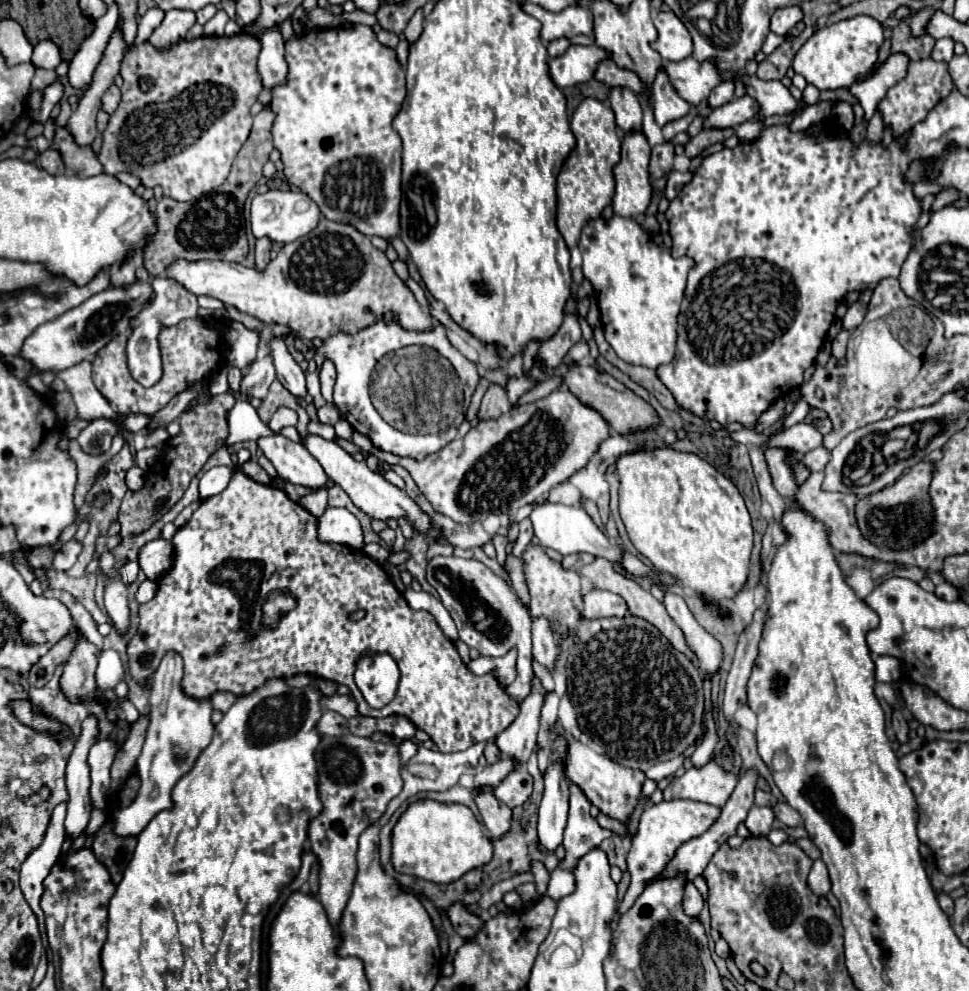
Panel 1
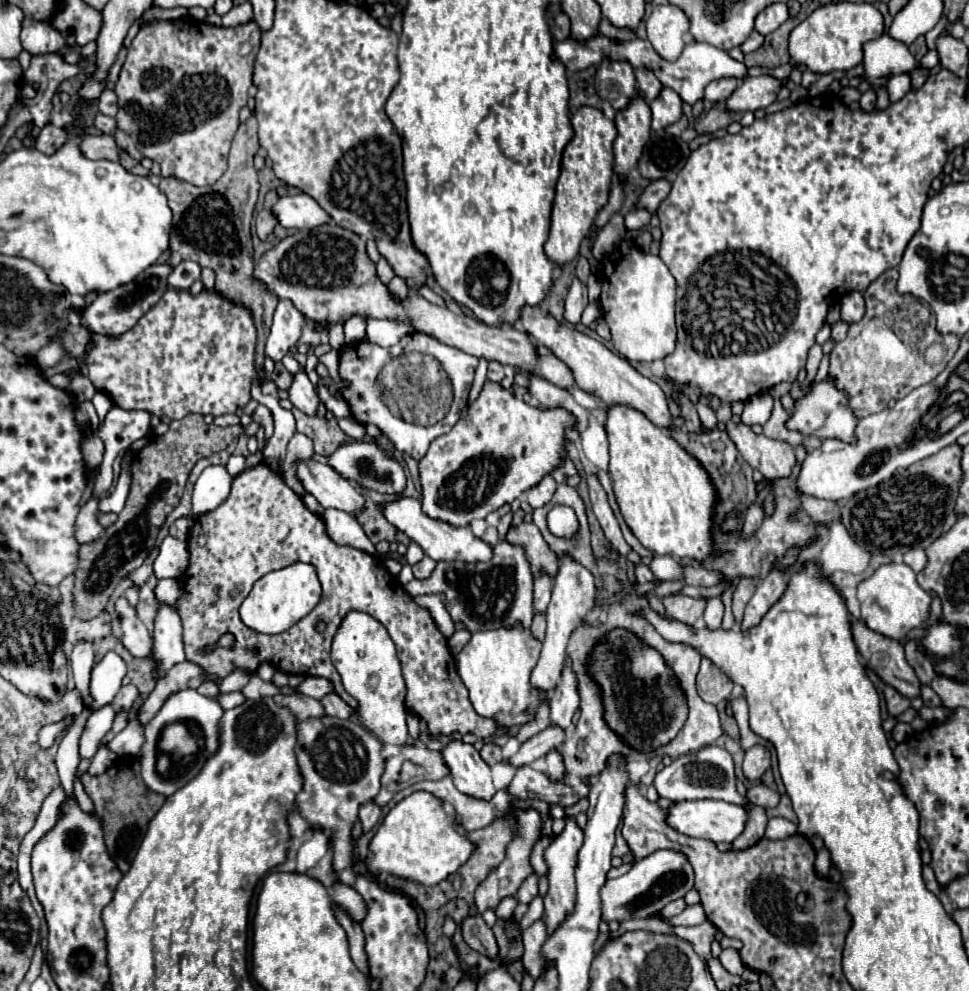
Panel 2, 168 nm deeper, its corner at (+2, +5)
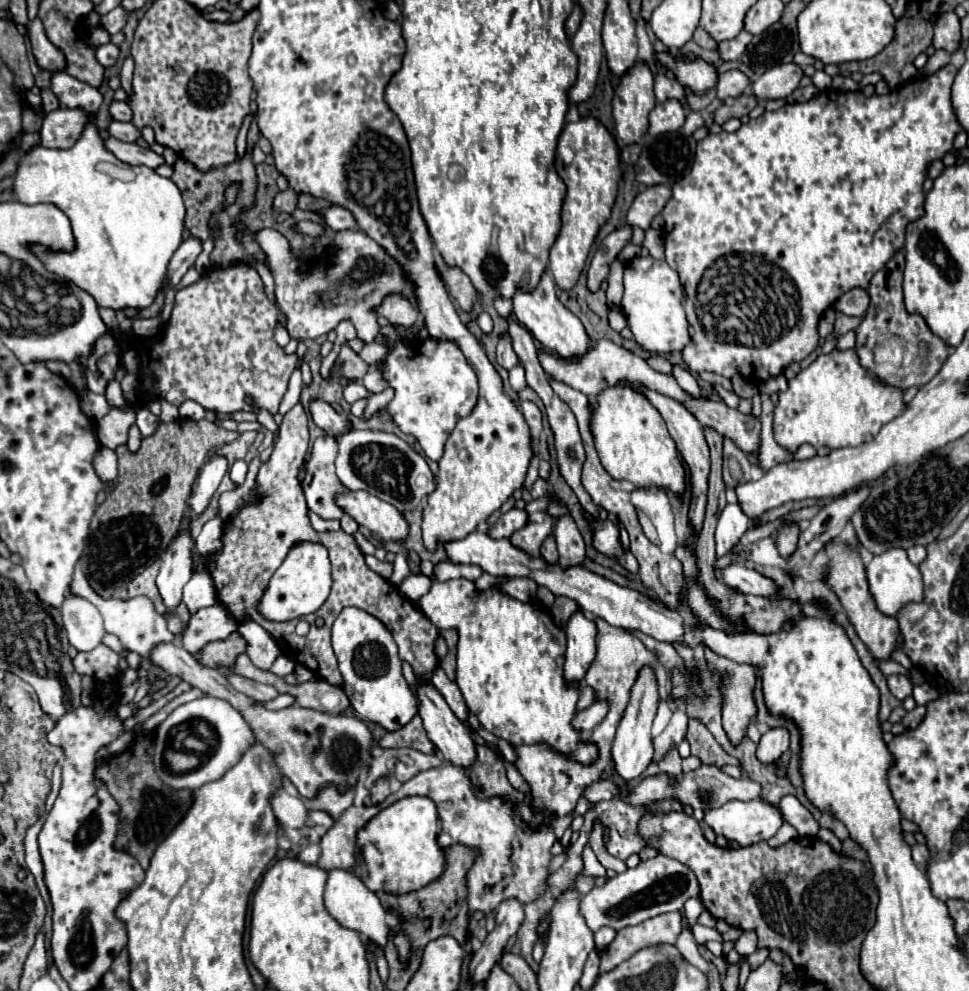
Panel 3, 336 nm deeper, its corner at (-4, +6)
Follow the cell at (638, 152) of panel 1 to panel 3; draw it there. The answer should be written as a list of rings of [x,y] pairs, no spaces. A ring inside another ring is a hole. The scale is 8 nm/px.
[[[635,64],[619,80],[613,96],[615,132],[623,144],[641,142],[649,128],[649,112],[657,104],[653,94],[653,72],[647,64]]]

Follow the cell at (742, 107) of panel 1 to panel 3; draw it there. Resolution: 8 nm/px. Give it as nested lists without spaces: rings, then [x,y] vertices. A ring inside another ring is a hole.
[[[793,62],[775,66],[751,82],[751,92],[757,100],[787,98],[799,86],[801,76],[803,70]]]

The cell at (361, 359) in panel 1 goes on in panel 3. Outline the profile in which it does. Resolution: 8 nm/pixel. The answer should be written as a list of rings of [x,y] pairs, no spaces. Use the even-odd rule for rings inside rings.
[[[425,338],[409,344],[395,344],[381,362],[383,378],[395,390],[393,400],[385,406],[385,414],[399,426],[403,434],[411,434],[423,448],[425,456],[439,460],[443,444],[455,424],[471,414],[477,402],[477,374],[455,342]]]

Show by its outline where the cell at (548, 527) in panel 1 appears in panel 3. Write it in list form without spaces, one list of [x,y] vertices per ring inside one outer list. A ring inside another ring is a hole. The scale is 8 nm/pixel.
[[[729,564],[723,570],[723,582],[729,588],[735,588],[745,594],[755,594],[755,596],[773,596],[775,584],[773,580],[761,576],[757,570],[749,570],[743,564]]]

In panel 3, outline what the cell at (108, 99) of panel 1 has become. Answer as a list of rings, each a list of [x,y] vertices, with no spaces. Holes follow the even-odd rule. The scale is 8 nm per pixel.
[[[113,100],[111,106],[109,106],[109,112],[111,112],[113,120],[121,120],[121,122],[129,122],[131,120],[131,108],[129,108],[127,102]]]

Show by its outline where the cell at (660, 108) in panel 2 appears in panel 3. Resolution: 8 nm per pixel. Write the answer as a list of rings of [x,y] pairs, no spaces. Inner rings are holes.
[[[667,100],[657,104],[649,114],[649,134],[659,136],[667,132],[675,132],[685,122],[685,108],[679,100]]]

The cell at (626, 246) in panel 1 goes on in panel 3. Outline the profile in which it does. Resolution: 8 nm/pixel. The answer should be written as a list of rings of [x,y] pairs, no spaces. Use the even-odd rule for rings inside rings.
[[[637,256],[625,266],[625,292],[621,300],[621,312],[627,318],[627,326],[633,332],[633,340],[653,356],[667,352],[681,352],[689,342],[689,324],[683,310],[683,288],[679,274],[667,266],[665,260],[651,256]]]

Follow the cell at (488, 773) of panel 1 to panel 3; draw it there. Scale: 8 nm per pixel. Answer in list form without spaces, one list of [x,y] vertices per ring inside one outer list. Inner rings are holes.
[[[597,700],[597,702],[593,702],[587,710],[577,712],[577,714],[573,716],[571,724],[573,724],[573,728],[575,728],[577,732],[591,732],[597,724],[601,724],[601,720],[605,718],[607,710],[609,710],[607,702]]]

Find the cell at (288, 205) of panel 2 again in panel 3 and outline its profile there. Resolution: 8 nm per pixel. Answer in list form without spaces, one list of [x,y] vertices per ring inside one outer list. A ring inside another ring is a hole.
[[[329,206],[325,210],[319,210],[317,214],[323,218],[325,226],[329,226],[335,232],[347,230],[347,228],[351,228],[351,230],[357,228],[355,226],[355,218],[351,218],[351,212],[349,210],[343,210],[341,206]]]

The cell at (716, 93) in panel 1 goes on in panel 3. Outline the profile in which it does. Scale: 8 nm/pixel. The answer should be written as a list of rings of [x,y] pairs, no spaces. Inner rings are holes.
[[[727,70],[719,76],[719,82],[717,82],[717,98],[719,100],[725,100],[725,98],[737,98],[739,94],[747,92],[751,80],[739,72],[739,70]]]

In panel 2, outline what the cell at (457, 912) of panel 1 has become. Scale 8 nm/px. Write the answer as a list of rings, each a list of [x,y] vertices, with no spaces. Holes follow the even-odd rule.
[[[475,915],[475,917],[467,917],[463,921],[463,939],[465,943],[487,955],[489,959],[497,959],[499,957],[499,947],[497,947],[497,941],[495,941],[495,935],[493,931],[483,923],[483,917],[481,915]]]

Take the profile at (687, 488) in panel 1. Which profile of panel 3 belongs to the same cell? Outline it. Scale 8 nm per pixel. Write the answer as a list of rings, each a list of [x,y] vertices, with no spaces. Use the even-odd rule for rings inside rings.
[[[613,386],[603,390],[597,398],[597,410],[591,416],[591,430],[595,434],[595,446],[597,446],[601,464],[613,478],[629,480],[637,490],[649,490],[657,486],[659,490],[665,490],[683,498],[687,484],[685,484],[685,468],[681,464],[677,446],[671,440],[661,414],[647,402],[647,398],[643,398],[643,394],[637,394],[627,386]]]

